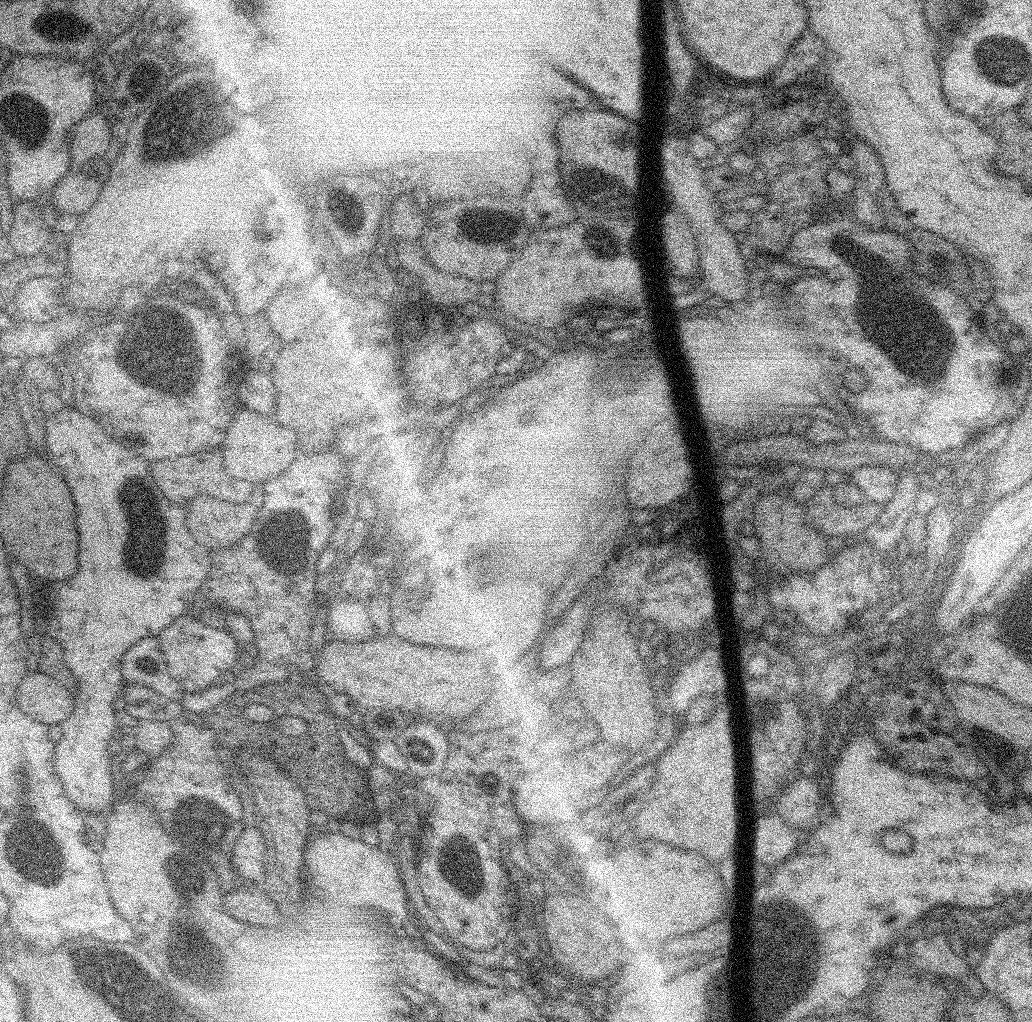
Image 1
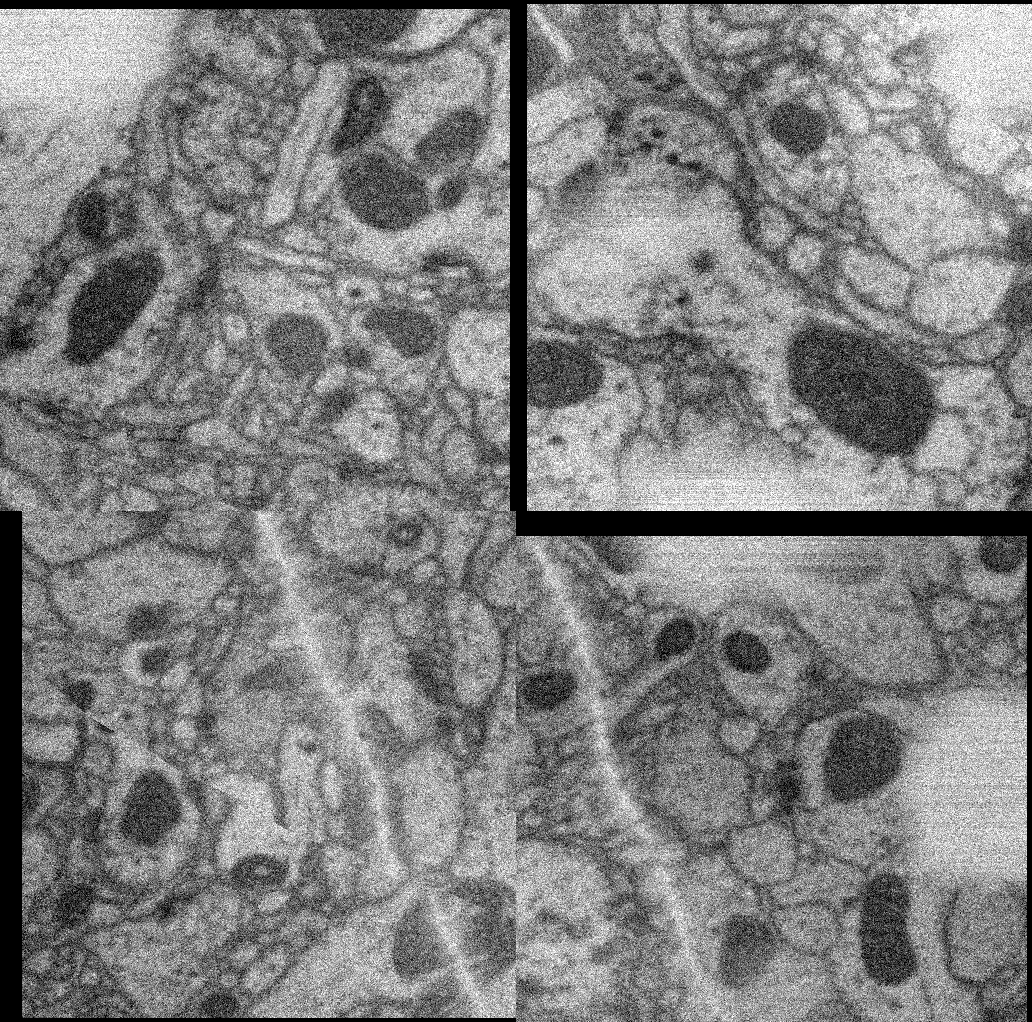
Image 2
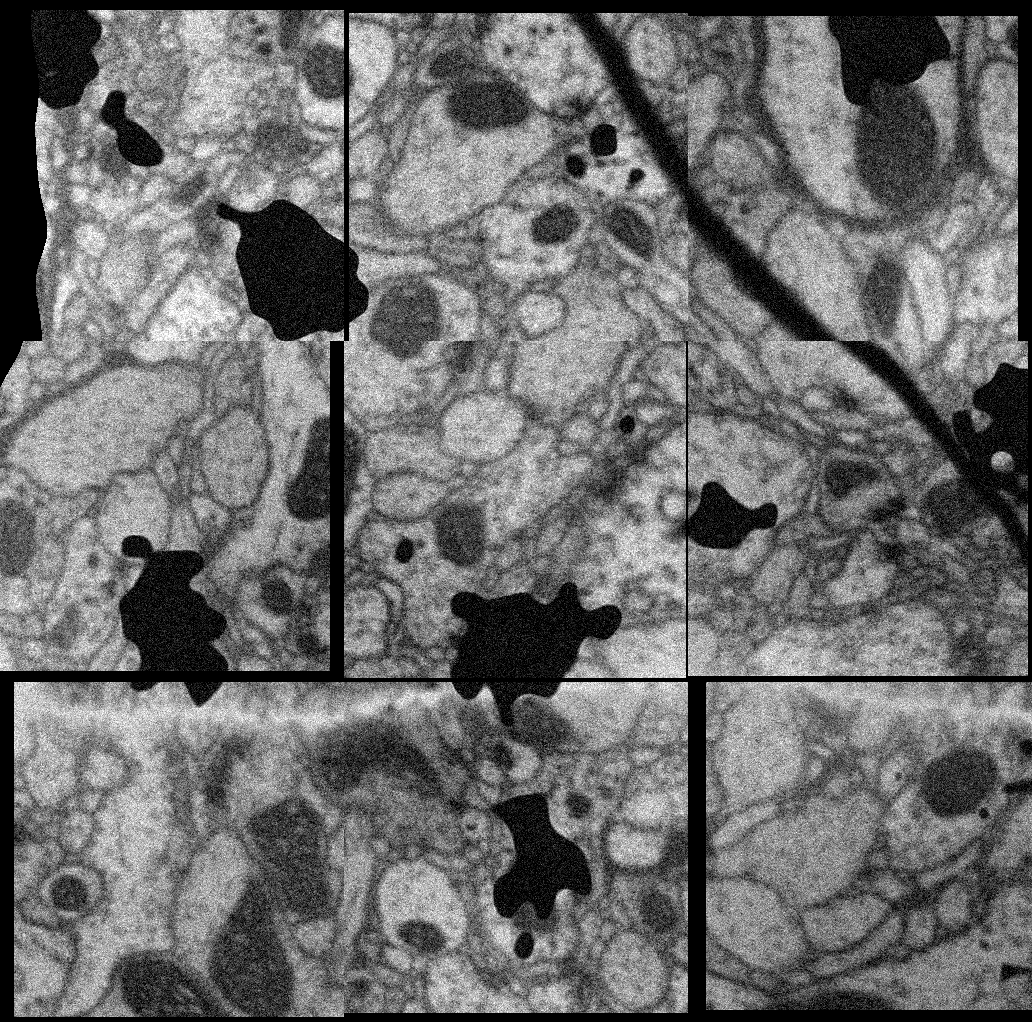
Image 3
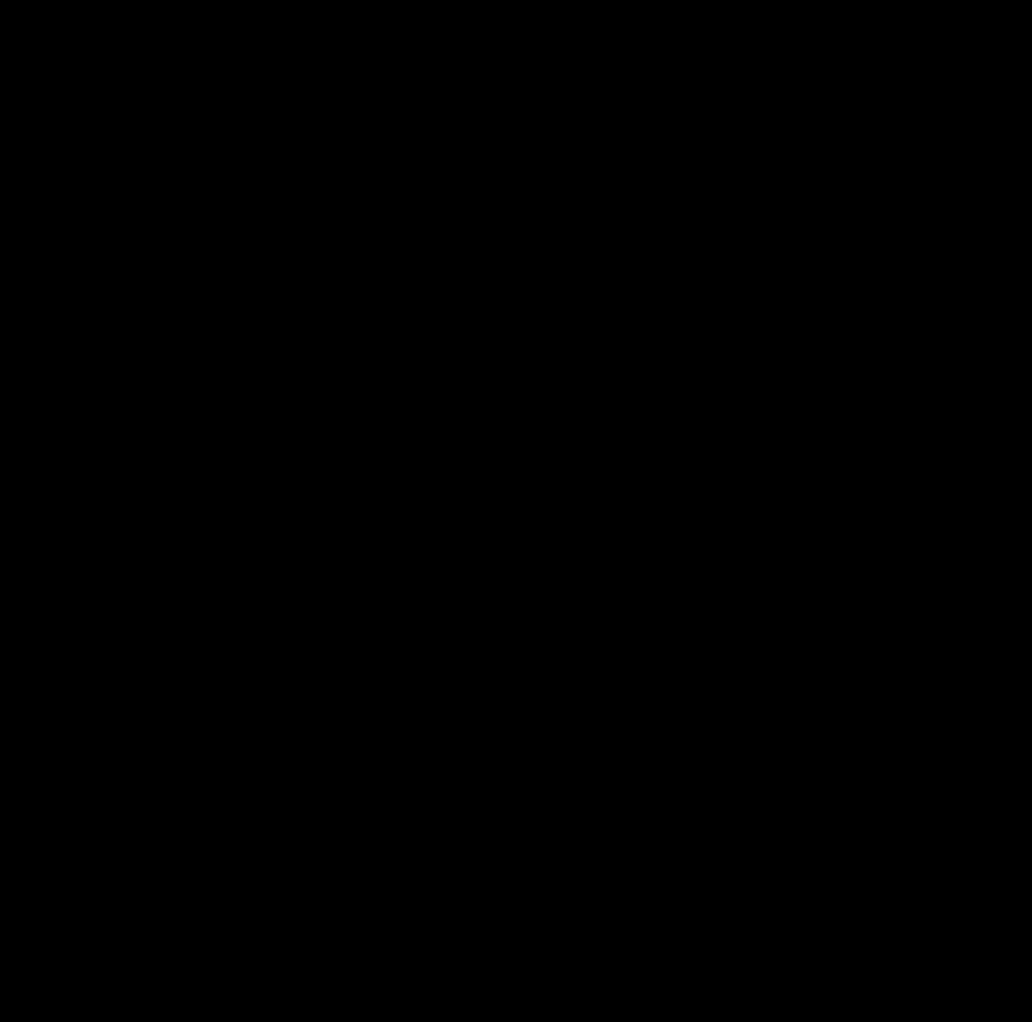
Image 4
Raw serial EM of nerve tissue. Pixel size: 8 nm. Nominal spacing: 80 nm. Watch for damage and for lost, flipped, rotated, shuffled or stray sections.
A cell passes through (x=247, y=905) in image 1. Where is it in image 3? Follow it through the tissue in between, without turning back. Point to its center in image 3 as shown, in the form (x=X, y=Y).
(x=314, y=936)

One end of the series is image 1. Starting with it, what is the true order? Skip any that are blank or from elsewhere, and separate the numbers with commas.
1, 2, 3

